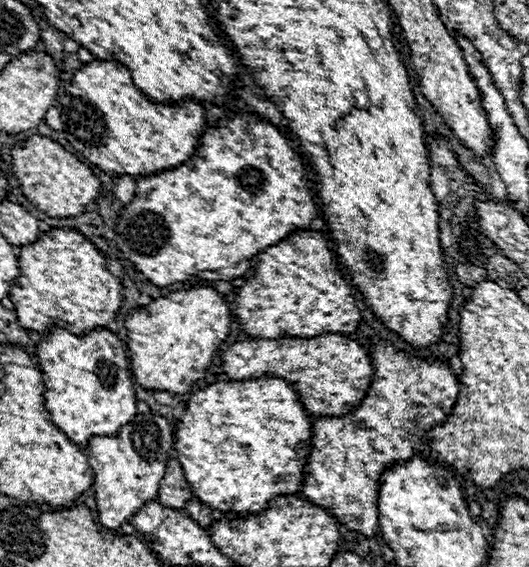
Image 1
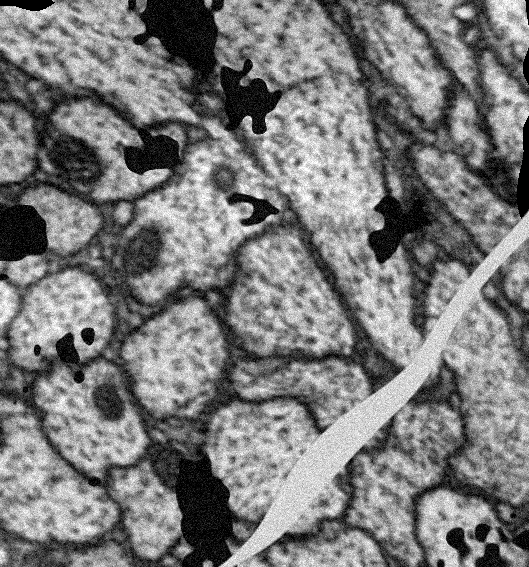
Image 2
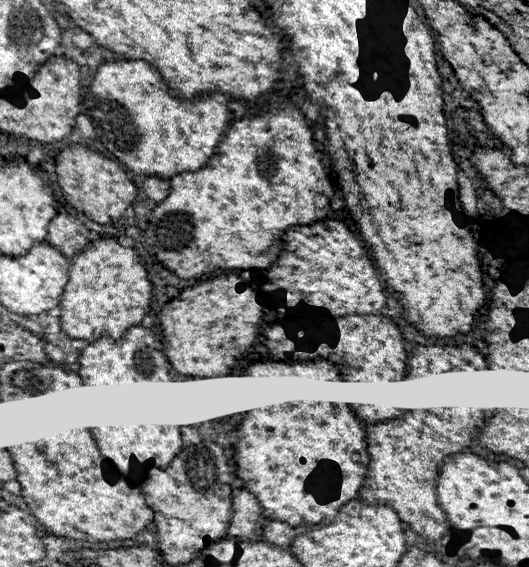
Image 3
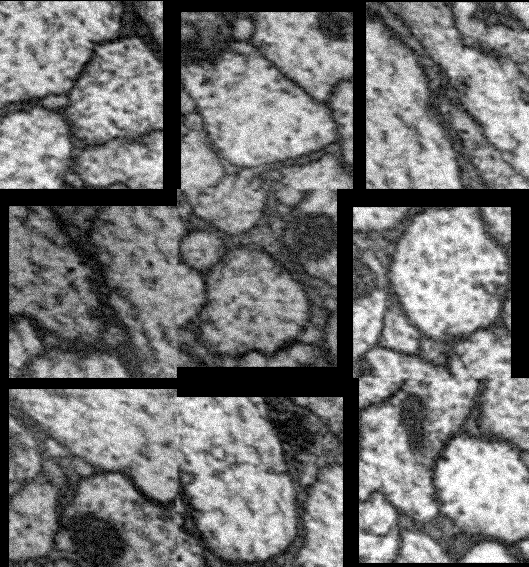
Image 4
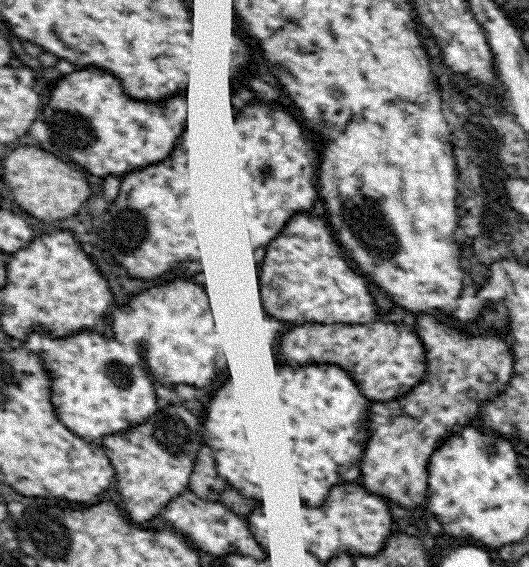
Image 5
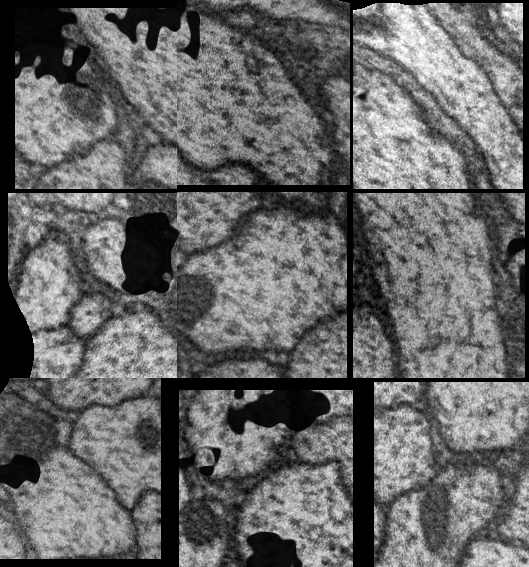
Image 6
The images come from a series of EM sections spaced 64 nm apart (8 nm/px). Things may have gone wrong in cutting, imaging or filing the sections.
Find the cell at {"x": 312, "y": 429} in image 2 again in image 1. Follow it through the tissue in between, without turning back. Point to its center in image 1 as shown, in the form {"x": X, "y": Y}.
{"x": 241, "y": 438}

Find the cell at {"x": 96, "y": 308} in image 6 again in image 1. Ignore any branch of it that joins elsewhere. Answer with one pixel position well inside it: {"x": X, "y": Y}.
{"x": 16, "y": 225}

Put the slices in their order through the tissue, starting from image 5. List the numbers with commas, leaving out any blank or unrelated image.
5, 1, 2, 3, 4, 6

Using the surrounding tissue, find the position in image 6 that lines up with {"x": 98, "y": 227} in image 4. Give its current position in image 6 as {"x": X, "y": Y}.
{"x": 323, "y": 72}

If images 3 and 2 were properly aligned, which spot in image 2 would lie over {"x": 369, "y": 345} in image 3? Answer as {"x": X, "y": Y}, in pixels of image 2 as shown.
{"x": 339, "y": 391}

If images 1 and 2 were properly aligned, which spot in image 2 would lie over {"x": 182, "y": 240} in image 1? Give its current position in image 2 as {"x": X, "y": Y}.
{"x": 172, "y": 242}

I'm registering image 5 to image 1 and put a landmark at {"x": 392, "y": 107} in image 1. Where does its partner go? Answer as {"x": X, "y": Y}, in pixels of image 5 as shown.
{"x": 412, "y": 92}

